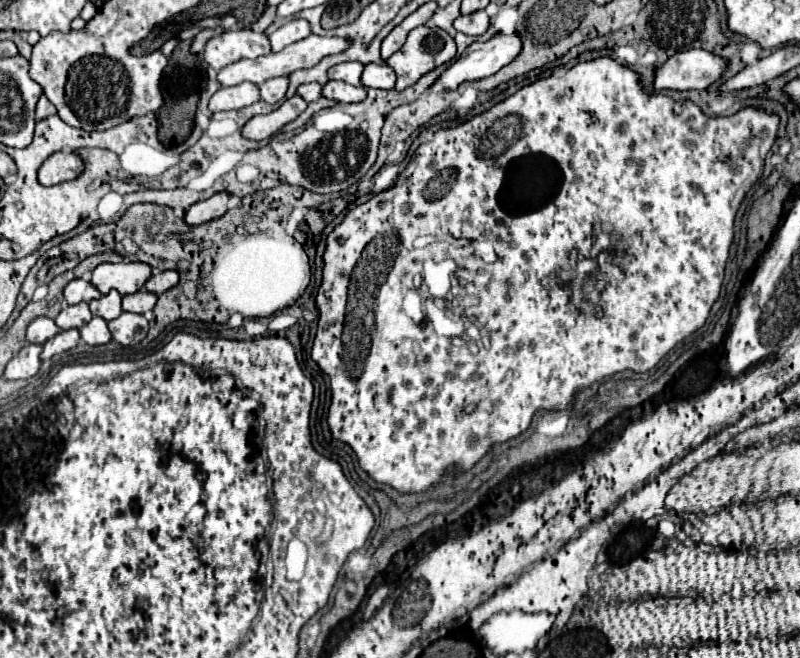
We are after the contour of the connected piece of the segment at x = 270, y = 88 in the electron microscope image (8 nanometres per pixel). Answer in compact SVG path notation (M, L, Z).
M278 76L278 78L270 78L266 82L262 82L260 86L260 98L268 104L276 104L284 98L286 90L288 90L288 78L286 76Z

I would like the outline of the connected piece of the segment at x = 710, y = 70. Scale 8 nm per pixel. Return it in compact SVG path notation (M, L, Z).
M686 50L670 56L656 68L654 92L660 90L704 90L716 82L726 62L706 50Z

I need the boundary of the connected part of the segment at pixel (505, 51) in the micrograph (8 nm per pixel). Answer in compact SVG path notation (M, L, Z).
M496 34L486 42L474 42L436 82L442 84L444 90L456 90L462 82L474 82L496 74L502 66L510 64L520 50L522 42L516 34Z

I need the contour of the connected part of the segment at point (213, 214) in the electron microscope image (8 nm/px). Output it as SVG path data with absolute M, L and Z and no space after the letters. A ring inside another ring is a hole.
M218 192L208 200L196 202L188 212L186 212L186 222L188 224L204 224L210 220L216 220L226 214L228 210L228 192Z

